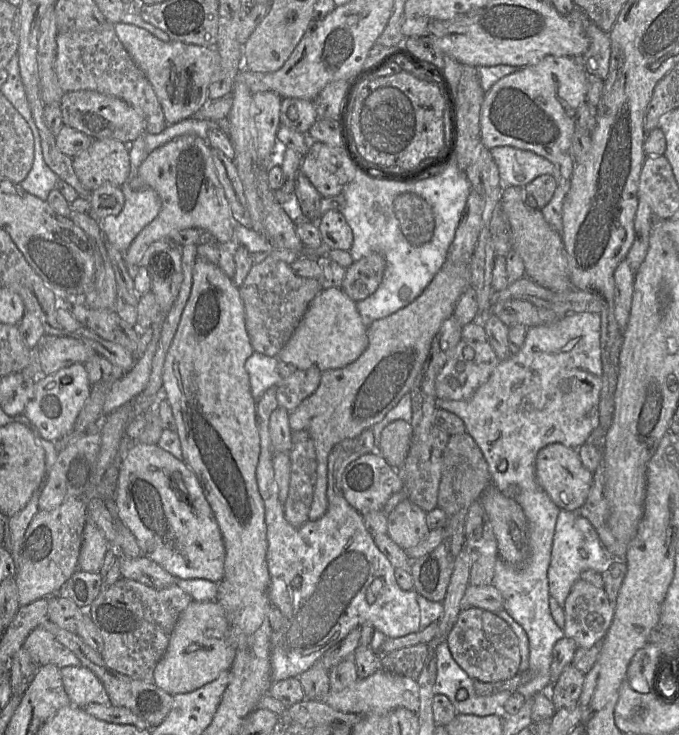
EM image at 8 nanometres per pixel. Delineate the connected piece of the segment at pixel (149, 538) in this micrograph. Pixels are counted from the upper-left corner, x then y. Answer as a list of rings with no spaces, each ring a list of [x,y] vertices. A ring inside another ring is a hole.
[[[131,443],[120,463],[114,502],[117,515],[135,536],[143,556],[177,579],[206,579],[219,583],[224,577],[225,546],[213,511],[195,473],[157,444]]]

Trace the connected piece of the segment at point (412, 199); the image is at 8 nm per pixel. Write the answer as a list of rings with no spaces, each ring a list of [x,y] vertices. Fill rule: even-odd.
[[[405,192],[394,200],[394,209],[407,240],[414,246],[430,242],[436,232],[436,214],[419,195]]]

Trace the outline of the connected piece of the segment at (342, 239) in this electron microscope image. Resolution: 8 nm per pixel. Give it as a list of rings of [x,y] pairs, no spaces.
[[[329,210],[318,218],[316,224],[327,250],[350,250],[353,243],[353,232],[340,210]]]

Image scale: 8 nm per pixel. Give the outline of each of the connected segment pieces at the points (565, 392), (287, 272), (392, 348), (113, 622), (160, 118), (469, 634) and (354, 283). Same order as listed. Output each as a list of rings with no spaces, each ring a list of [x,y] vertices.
[[[593,312],[570,314],[552,324],[530,327],[521,350],[516,355],[499,361],[487,382],[469,399],[437,399],[437,408],[456,414],[464,422],[466,432],[478,444],[488,464],[491,482],[520,505],[527,519],[529,552],[526,560],[521,566],[511,566],[498,557],[492,581],[504,600],[505,610],[524,629],[528,638],[528,668],[533,673],[533,678],[517,689],[526,700],[532,699],[540,692],[550,693],[550,687],[553,685],[550,679],[552,650],[555,643],[564,637],[564,630],[556,624],[550,612],[551,595],[547,576],[555,525],[561,509],[552,502],[537,482],[536,456],[541,449],[553,443],[577,450],[588,441],[598,427],[603,383],[600,335],[601,318],[599,313]]]
[[[271,254],[260,263],[253,264],[239,288],[239,293],[245,309],[246,330],[254,351],[276,357],[291,338],[310,302],[322,290],[323,287],[316,278],[304,278],[296,275],[289,264],[274,258]]]
[[[448,259],[424,291],[409,305],[367,326],[368,345],[352,363],[337,369],[322,372],[318,388],[289,413],[292,432],[307,431],[316,452],[317,470],[309,520],[321,518],[327,511],[327,458],[332,448],[344,439],[358,436],[365,429],[381,421],[408,394],[429,354],[431,343],[444,320],[454,314],[455,305],[461,294],[470,287],[469,264],[450,262]]]
[[[126,578],[101,591],[85,611],[103,640],[101,656],[106,666],[133,679],[154,683],[154,669],[168,647],[175,623],[192,601],[176,585],[157,589]]]
[[[104,22],[93,31],[58,33],[55,70],[66,92],[94,90],[124,100],[145,119],[145,134],[158,134],[166,127],[161,104],[152,85],[136,65],[115,33],[114,24]]]
[[[474,607],[464,608],[445,642],[454,660],[474,680],[498,682],[509,680],[519,673],[518,639],[511,627],[495,613]]]
[[[373,252],[346,268],[341,289],[355,302],[373,294],[379,287],[386,267],[382,254]]]

